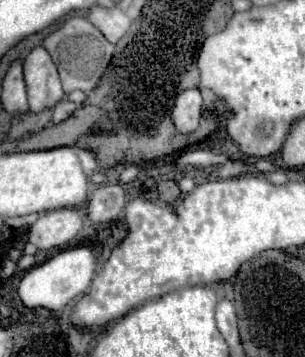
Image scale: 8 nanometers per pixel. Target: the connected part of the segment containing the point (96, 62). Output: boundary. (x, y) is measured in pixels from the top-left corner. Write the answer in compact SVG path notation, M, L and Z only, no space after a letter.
M70 17L64 21L64 25L56 31L52 31L44 41L42 41L44 49L50 53L52 61L56 63L58 67L58 73L60 73L60 79L62 79L62 87L66 93L70 91L92 91L102 73L106 71L110 59L112 59L112 53L114 53L114 45L108 43L108 39L104 39L104 35L86 19L86 17Z

